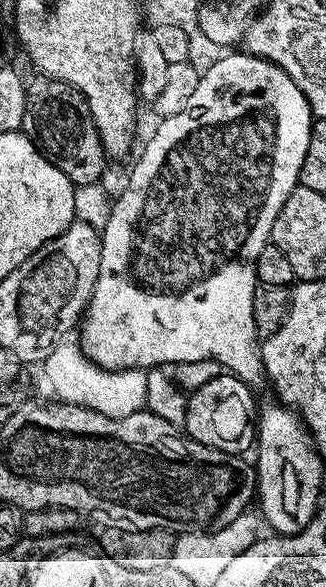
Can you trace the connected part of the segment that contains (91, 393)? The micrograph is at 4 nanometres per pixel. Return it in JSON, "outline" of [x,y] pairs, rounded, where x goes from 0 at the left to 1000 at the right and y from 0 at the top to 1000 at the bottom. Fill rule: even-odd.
{"outline":[[[193,579],[132,618],[138,644],[163,663],[160,676],[215,692],[264,692],[331,712],[402,709],[402,702],[448,697],[451,635],[442,629],[322,630],[276,617],[245,588]]]}

